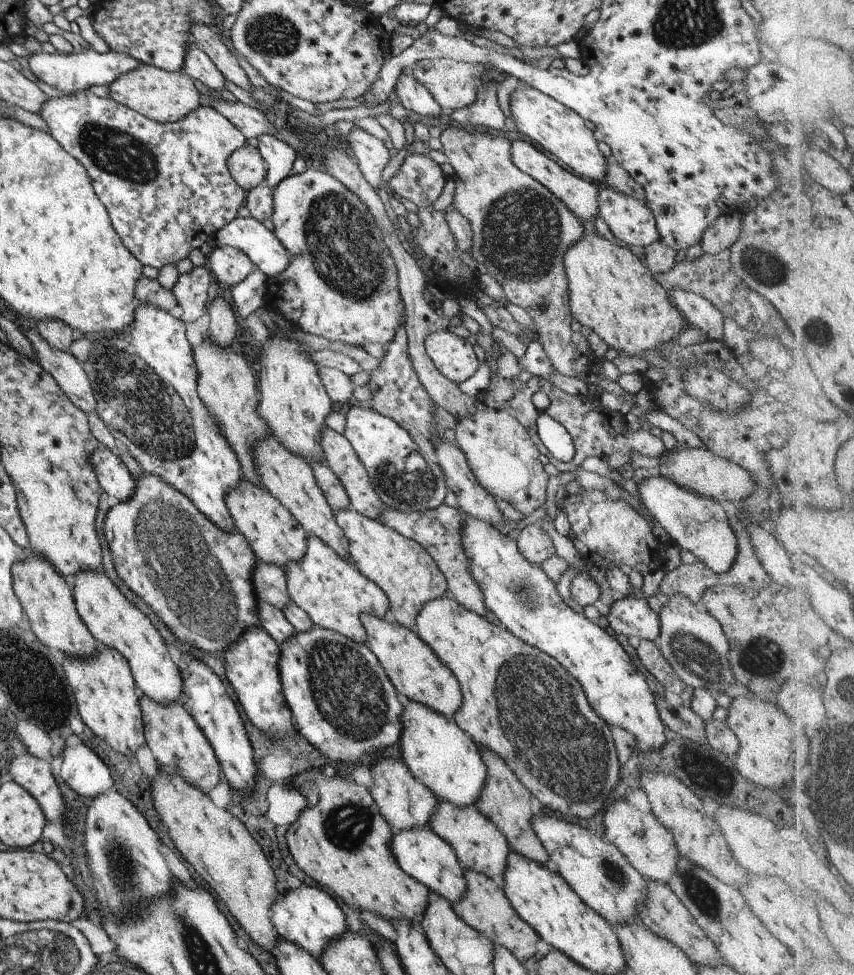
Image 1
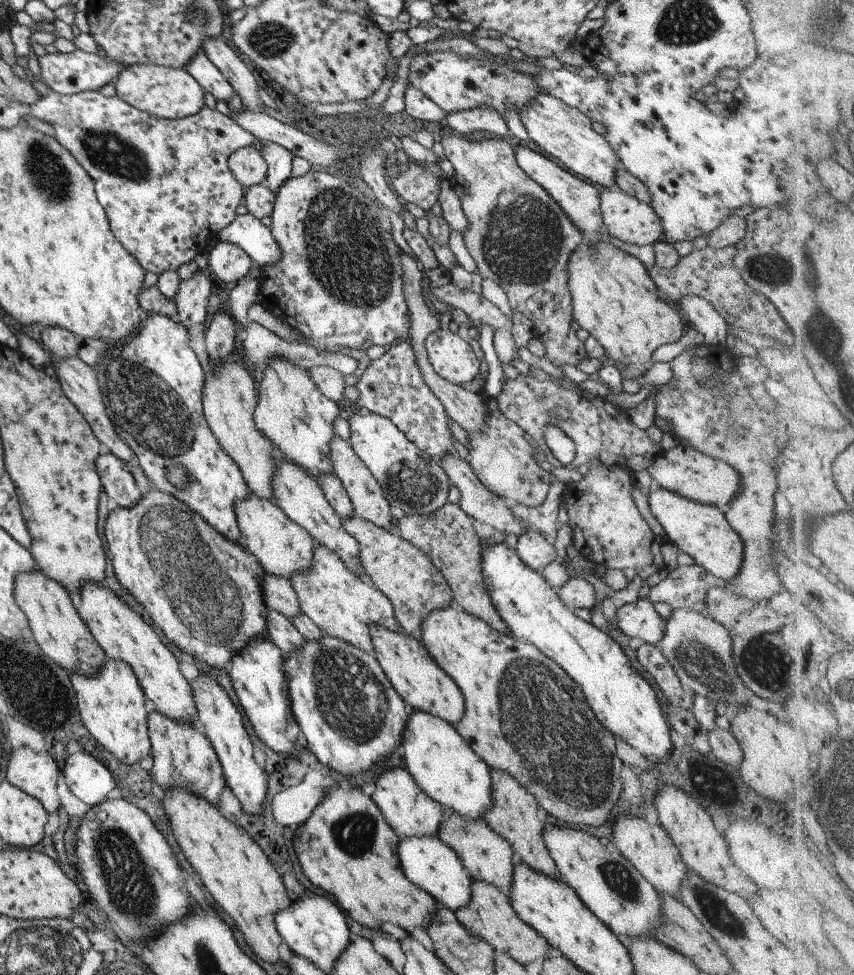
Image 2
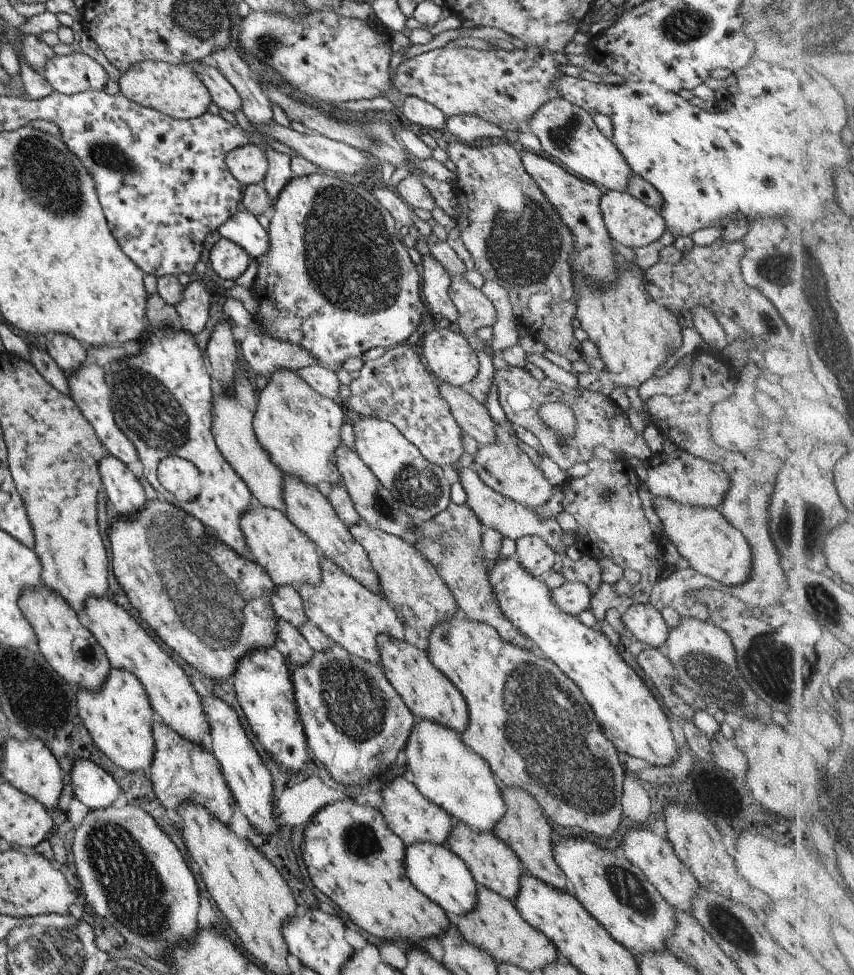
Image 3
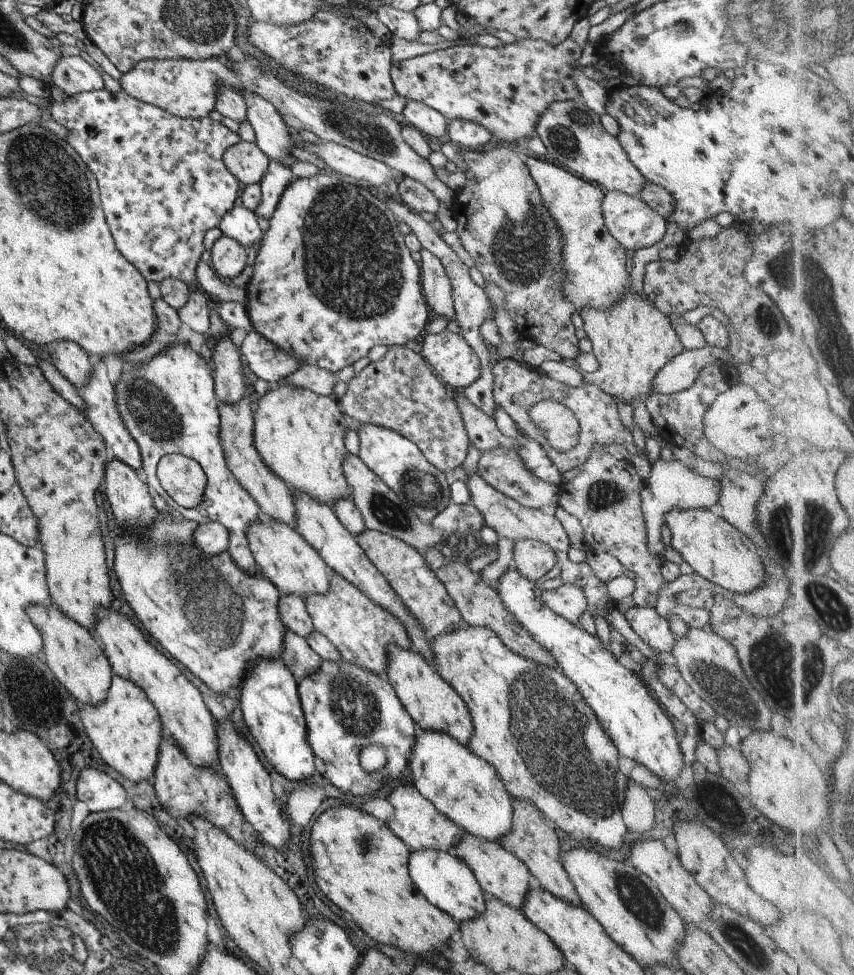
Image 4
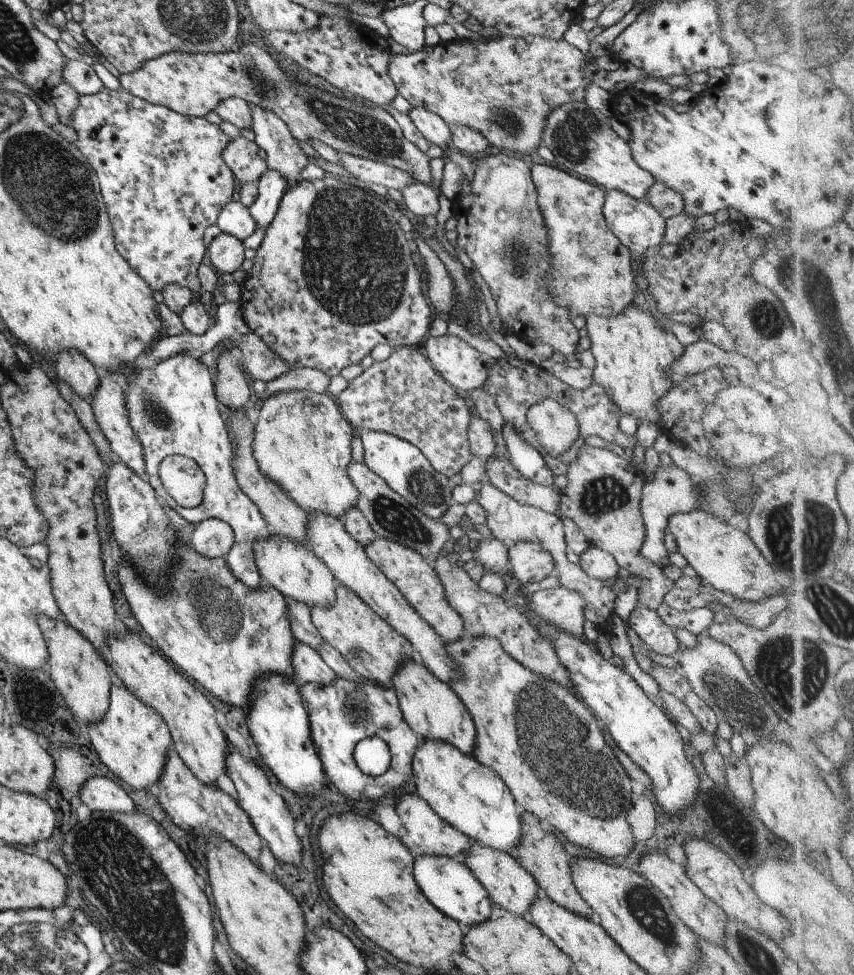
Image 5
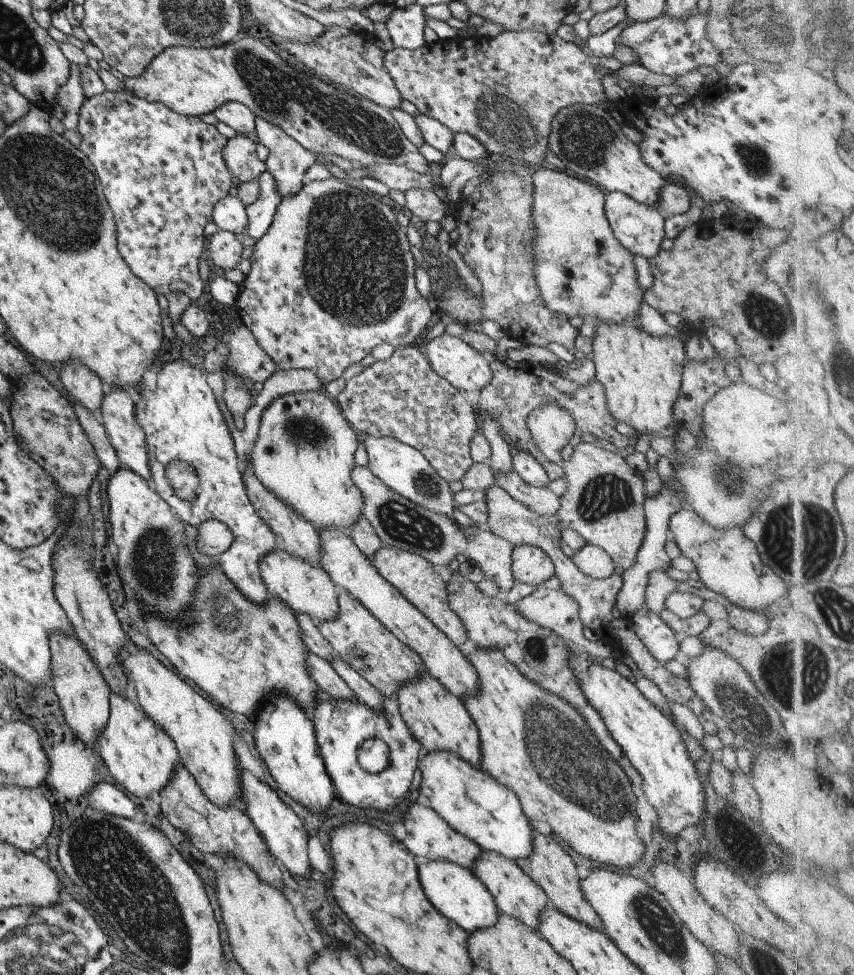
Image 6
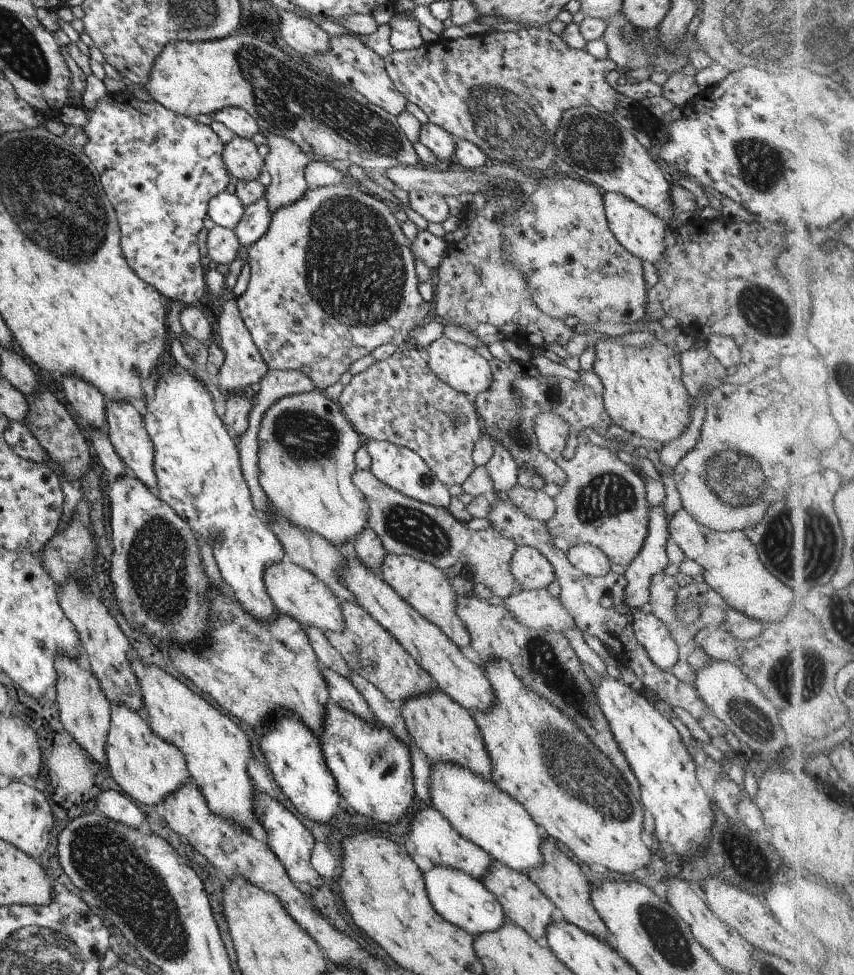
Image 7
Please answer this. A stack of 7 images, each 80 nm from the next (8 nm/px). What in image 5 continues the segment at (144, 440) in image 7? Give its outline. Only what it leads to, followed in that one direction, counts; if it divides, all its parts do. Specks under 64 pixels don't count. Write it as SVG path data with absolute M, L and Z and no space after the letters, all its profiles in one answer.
M105 372L99 373L99 380L93 394L90 396L90 407L98 429L108 442L108 448L119 456L120 462L136 475L144 472L144 458L139 440L135 438L133 429L129 426L124 405L124 394L121 388L108 377Z

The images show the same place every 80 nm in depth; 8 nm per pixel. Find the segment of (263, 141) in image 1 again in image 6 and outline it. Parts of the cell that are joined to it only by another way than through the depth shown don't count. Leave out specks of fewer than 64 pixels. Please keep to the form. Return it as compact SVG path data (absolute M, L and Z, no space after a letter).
M263 171L257 181L259 194L251 204L244 207L248 220L245 233L256 239L267 232L281 199L270 172Z

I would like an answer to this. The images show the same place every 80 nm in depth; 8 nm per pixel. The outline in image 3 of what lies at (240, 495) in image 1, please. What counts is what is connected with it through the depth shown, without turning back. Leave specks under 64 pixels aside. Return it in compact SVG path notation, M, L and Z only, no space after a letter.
M254 501L240 514L238 523L250 559L263 568L275 586L320 583L321 556L315 543L304 532L297 530L280 510L264 507Z

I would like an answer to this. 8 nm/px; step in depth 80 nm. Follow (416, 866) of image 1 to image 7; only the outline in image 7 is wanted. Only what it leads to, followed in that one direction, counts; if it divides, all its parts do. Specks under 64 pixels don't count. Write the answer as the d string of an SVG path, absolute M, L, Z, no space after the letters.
M433 865L430 870L421 874L424 889L433 910L443 920L464 930L472 937L484 932L494 931L505 920L499 903L495 900L492 893L483 886L479 878L474 879L471 875L456 868L437 865Z

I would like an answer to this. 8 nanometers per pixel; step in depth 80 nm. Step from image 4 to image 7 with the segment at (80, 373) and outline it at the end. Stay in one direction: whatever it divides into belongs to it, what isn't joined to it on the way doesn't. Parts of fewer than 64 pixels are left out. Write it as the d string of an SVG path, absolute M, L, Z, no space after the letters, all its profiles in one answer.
M63 375L63 394L73 412L87 424L99 430L105 430L104 416L105 398L95 386L75 375Z

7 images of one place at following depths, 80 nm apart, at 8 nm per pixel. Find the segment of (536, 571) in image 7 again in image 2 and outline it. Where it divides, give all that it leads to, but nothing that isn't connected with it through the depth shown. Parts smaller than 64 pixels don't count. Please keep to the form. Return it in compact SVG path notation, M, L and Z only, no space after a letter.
M533 527L518 536L514 551L523 564L537 572L555 558L552 540Z

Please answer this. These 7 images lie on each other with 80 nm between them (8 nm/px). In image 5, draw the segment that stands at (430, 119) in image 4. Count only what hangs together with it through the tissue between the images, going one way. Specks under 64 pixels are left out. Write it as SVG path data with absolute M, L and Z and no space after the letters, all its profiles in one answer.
M415 105L406 115L429 144L434 144L442 150L449 147L450 127L433 111Z

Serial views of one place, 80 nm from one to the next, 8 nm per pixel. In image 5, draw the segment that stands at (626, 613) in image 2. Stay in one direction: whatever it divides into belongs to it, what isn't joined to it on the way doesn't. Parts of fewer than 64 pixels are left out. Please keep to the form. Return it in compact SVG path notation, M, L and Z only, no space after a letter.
M636 605L626 622L646 646L661 654L671 656L678 649L673 631L659 618L656 611Z

